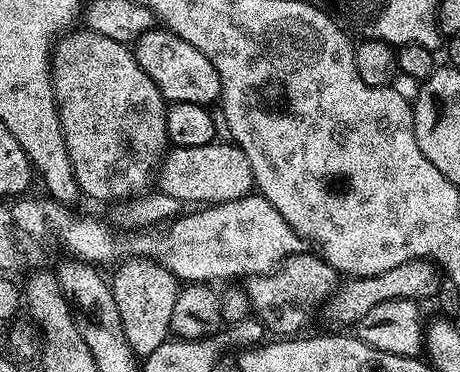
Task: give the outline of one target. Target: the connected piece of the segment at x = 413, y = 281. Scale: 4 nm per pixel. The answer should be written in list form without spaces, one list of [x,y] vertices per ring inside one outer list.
[[[431,259],[407,260],[402,262],[402,266],[394,266],[394,270],[386,270],[386,274],[341,279],[328,298],[324,300],[322,310],[328,320],[337,320],[340,324],[355,326],[369,310],[374,310],[374,306],[380,305],[381,302],[391,300],[431,301],[438,294],[441,279],[441,273]]]

